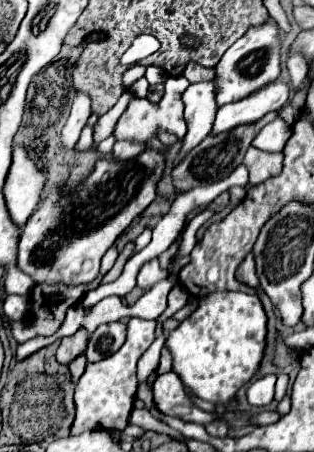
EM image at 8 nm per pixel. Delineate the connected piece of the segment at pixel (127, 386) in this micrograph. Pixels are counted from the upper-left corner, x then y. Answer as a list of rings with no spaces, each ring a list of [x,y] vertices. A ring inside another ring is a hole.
[[[131,319],[127,325],[127,341],[125,345],[113,353],[111,357],[89,363],[81,379],[77,381],[75,387],[75,405],[77,405],[77,415],[75,415],[75,425],[71,427],[73,435],[81,435],[83,431],[97,431],[97,429],[125,429],[129,423],[129,413],[135,401],[137,393],[137,377],[135,377],[135,365],[137,359],[149,349],[149,345],[155,339],[155,321],[145,321],[145,319]]]

